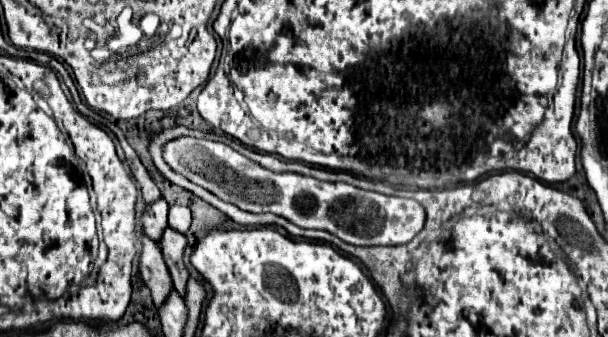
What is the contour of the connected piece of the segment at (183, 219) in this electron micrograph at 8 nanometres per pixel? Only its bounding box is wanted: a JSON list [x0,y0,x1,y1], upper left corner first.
[168,204,190,234]

